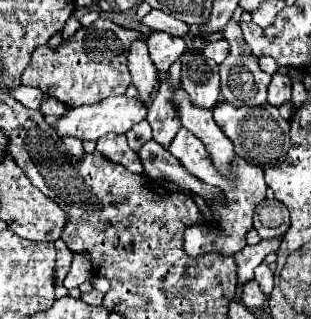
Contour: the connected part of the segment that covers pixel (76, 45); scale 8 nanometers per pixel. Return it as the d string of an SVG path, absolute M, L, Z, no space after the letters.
M99 17L91 27L81 27L69 41L63 41L57 51L47 51L47 45L33 51L31 63L25 69L21 83L39 87L45 95L63 101L67 107L99 103L111 95L123 95L131 85L127 71L127 51L135 39L147 39L147 35Z

